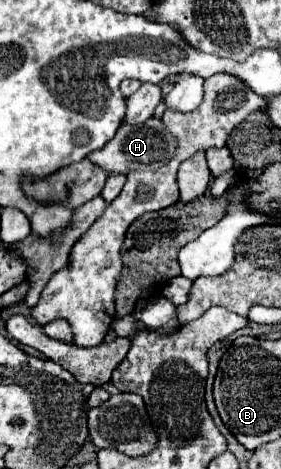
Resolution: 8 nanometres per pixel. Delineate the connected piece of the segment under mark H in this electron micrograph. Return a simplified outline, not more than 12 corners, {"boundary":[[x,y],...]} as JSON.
{"boundary":[[163,122],[121,124],[87,160],[109,174],[155,170],[175,150]]}

